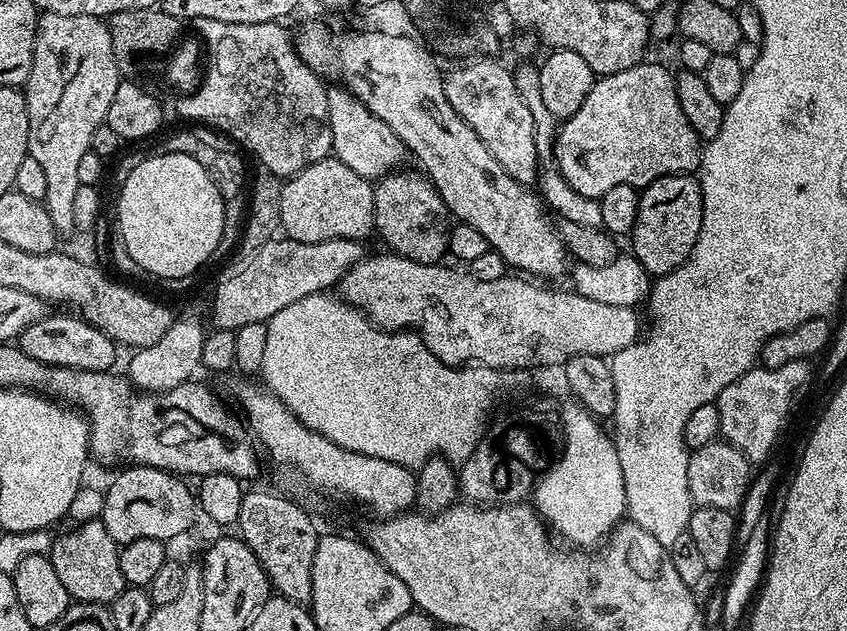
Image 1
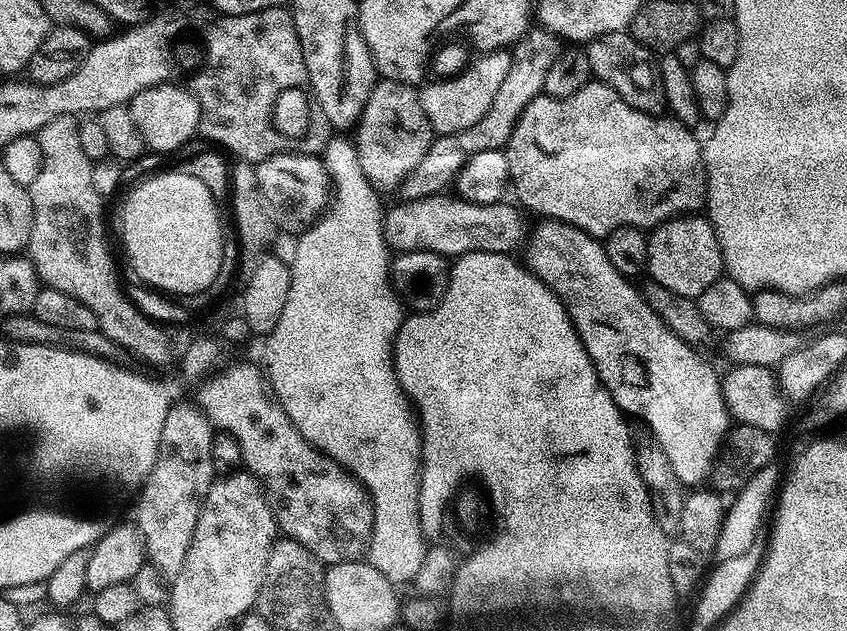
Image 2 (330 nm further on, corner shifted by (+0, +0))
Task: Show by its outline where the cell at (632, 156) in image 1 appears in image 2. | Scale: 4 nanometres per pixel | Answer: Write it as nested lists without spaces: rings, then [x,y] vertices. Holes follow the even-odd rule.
[[[590,82],[570,98],[541,94],[522,110],[506,145],[510,188],[516,191],[521,209],[537,212],[540,218],[560,220],[597,238],[622,226],[651,230],[673,216],[696,214],[705,207],[708,176],[704,173],[704,149],[692,132],[689,125],[675,118],[651,116],[630,106],[608,84]]]

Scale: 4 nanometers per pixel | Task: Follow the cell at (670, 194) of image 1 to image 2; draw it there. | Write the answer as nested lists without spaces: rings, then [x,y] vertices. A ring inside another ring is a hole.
[[[685,214],[673,216],[664,224],[657,224],[647,233],[648,238],[648,270],[651,283],[661,284],[674,294],[682,294],[698,298],[708,286],[725,275],[722,250],[718,246],[718,238],[714,226],[704,214]]]

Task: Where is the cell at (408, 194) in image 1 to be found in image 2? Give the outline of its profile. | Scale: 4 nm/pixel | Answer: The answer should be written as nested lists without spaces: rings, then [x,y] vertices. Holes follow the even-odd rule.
[[[377,79],[370,98],[354,125],[358,166],[377,190],[399,187],[406,174],[418,166],[422,154],[430,150],[434,133],[420,105],[420,93],[413,85]]]

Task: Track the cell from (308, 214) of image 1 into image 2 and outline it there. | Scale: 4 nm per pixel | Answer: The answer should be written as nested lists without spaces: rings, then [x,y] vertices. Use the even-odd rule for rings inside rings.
[[[279,152],[259,161],[255,170],[264,201],[281,221],[289,220],[292,224],[300,224],[299,226],[307,225],[323,213],[329,203],[330,181],[319,155]]]

